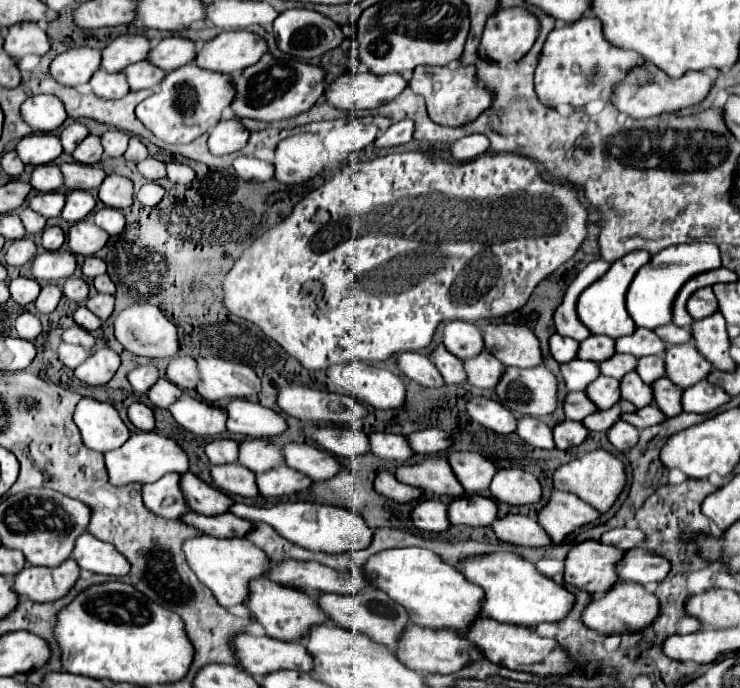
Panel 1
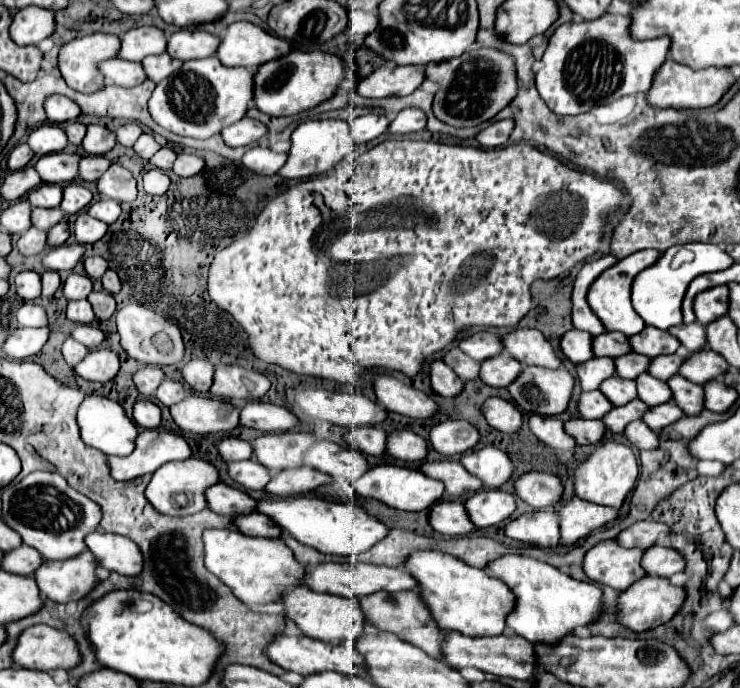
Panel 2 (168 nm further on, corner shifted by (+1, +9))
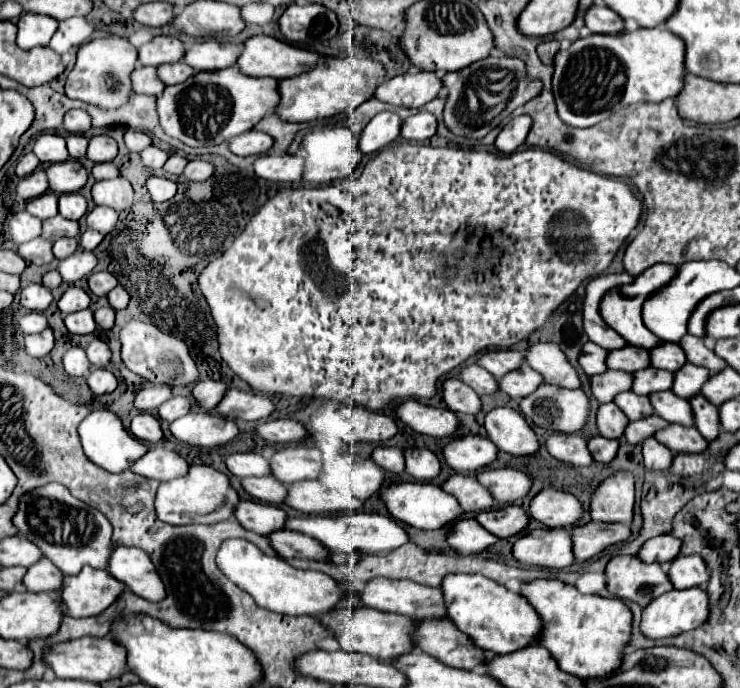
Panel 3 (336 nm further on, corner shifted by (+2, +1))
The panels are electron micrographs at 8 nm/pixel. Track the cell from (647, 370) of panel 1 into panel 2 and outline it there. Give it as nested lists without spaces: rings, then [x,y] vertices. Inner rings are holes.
[[[662,354],[650,360],[648,374],[652,374],[658,380],[668,380],[670,376],[678,374],[680,364],[684,362],[684,354]]]

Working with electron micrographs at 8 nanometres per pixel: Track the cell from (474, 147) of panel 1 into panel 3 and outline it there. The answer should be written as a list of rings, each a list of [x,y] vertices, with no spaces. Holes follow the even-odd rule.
[[[517,116],[513,118],[497,136],[495,146],[497,150],[501,150],[503,154],[511,154],[515,152],[527,138],[529,130],[533,126],[533,118],[531,116]]]

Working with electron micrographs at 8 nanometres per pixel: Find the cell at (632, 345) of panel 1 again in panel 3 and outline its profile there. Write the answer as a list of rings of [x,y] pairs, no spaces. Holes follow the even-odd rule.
[[[669,342],[653,348],[651,356],[653,356],[653,368],[661,368],[669,372],[677,372],[687,362],[683,348],[679,344],[669,344]]]

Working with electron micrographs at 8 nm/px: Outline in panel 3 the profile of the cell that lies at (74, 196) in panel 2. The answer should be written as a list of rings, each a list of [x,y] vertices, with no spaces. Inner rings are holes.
[[[75,192],[75,194],[61,194],[59,196],[59,214],[67,220],[79,220],[87,212],[87,200]]]

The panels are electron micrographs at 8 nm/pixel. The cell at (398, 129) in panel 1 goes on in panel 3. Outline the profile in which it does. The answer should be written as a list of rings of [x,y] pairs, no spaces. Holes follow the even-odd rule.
[[[425,110],[409,116],[401,128],[401,136],[413,142],[423,142],[435,136],[435,132],[437,132],[437,120],[431,112],[425,112]]]

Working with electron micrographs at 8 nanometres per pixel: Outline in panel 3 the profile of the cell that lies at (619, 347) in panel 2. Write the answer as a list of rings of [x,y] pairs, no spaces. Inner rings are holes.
[[[625,346],[621,350],[609,352],[607,364],[611,370],[639,372],[639,370],[651,366],[651,358],[649,358],[649,350],[643,350],[637,346]]]

